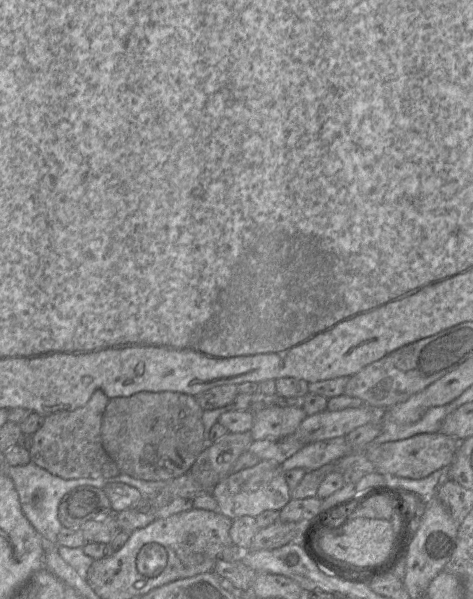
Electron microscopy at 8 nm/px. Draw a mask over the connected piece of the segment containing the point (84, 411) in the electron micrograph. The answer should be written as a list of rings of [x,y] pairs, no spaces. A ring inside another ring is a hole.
[[[96,390],[85,405],[45,416],[43,425],[33,434],[29,449],[31,461],[63,479],[120,475],[118,466],[105,451],[101,440],[102,417],[108,400],[101,390]]]

